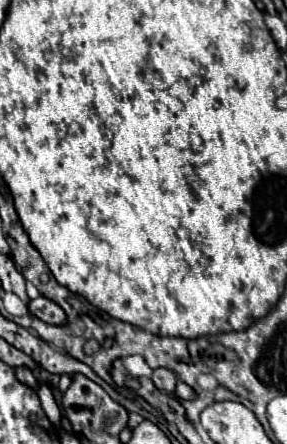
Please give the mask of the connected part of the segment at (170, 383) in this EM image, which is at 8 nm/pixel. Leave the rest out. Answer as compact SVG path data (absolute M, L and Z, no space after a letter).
M160 367L160 369L154 369L152 381L154 381L154 385L156 385L158 389L162 389L162 391L166 391L166 393L174 393L176 383L178 383L178 377L176 377L170 369Z

